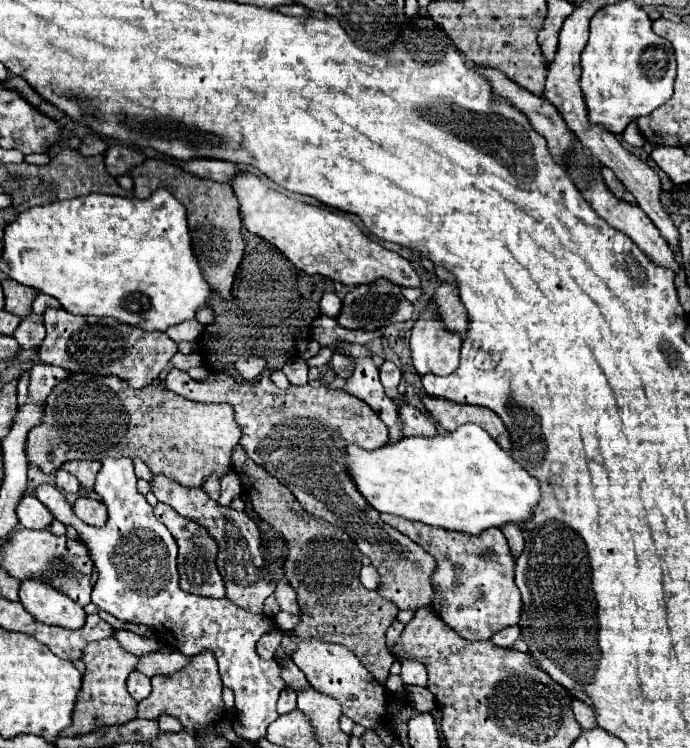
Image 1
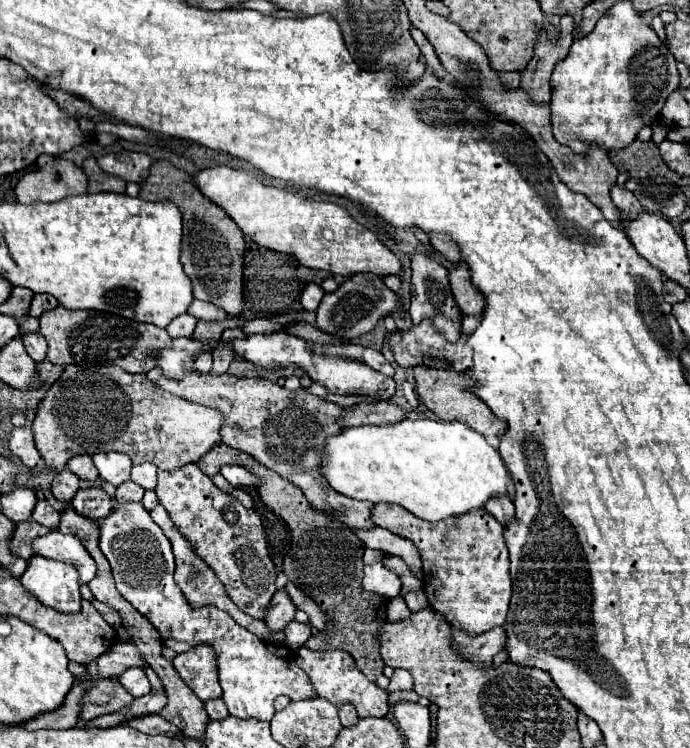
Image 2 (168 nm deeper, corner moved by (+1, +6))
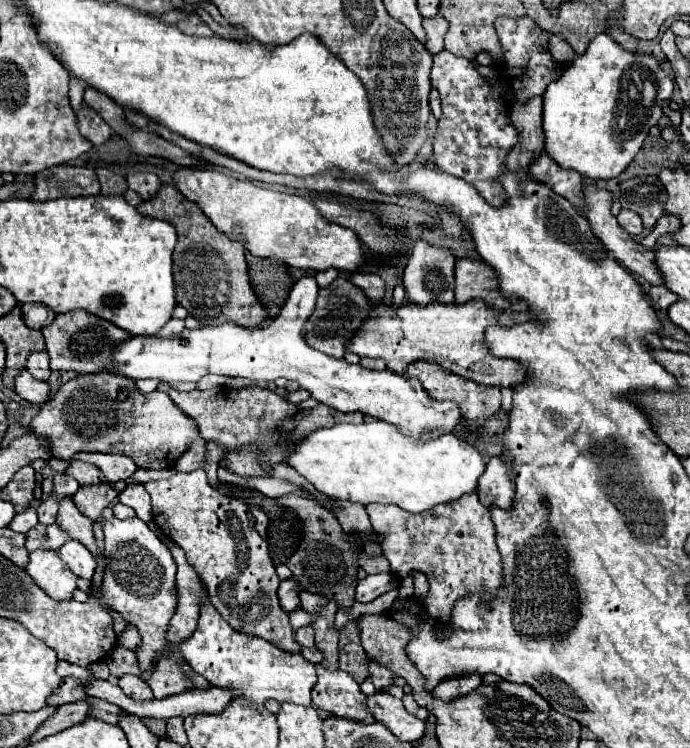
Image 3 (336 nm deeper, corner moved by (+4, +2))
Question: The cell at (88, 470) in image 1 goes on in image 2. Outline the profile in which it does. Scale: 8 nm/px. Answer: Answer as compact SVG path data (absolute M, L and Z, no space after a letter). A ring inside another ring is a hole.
M79 454L79 456L71 458L65 468L71 470L73 474L77 474L77 476L79 476L81 480L85 480L85 482L93 482L95 478L99 478L97 468L95 468L91 456L87 456L87 454Z

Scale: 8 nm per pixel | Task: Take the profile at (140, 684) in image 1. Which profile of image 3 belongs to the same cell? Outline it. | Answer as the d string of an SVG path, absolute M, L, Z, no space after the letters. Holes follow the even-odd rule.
M124 674L118 682L118 686L124 690L126 696L134 700L152 700L152 690L146 684L146 680L134 676L134 674Z

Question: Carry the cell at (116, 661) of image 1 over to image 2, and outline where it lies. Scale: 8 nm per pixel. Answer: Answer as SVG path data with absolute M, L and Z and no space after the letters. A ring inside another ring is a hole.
M81 682L77 686L73 686L69 690L69 694L65 696L65 702L51 710L51 712L43 712L39 716L35 716L33 720L23 722L21 726L25 730L39 730L39 728L55 728L55 730L63 730L63 728L71 728L79 724L79 708L81 708L81 696L87 688L91 688L95 684L93 682Z

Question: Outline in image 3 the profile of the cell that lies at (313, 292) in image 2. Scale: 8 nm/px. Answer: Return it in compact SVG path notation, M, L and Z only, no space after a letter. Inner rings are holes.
M304 276L292 286L292 292L290 292L286 304L282 306L280 314L274 318L274 322L268 328L248 330L248 328L236 326L232 322L226 322L222 326L202 326L198 330L184 328L184 332L180 332L178 336L172 336L172 338L130 336L130 340L126 340L124 344L118 346L116 364L112 366L112 370L128 376L132 380L154 378L160 382L198 382L206 374L244 376L244 378L256 380L256 382L268 382L268 380L274 382L278 378L286 378L286 380L298 382L300 388L304 388L312 394L312 398L316 398L318 402L322 402L330 408L336 408L340 412L362 412L366 416L374 416L378 420L398 426L404 434L410 434L410 436L418 436L420 432L430 432L432 436L436 436L436 434L452 432L456 428L456 424L460 420L458 406L454 402L432 400L418 380L404 378L402 374L394 374L390 370L382 370L382 372L368 370L368 368L362 368L360 364L348 364L346 360L338 360L338 358L332 358L320 350L310 348L306 344L304 336L300 334L300 328L314 312L316 298L318 298L318 284L316 284L314 276Z

